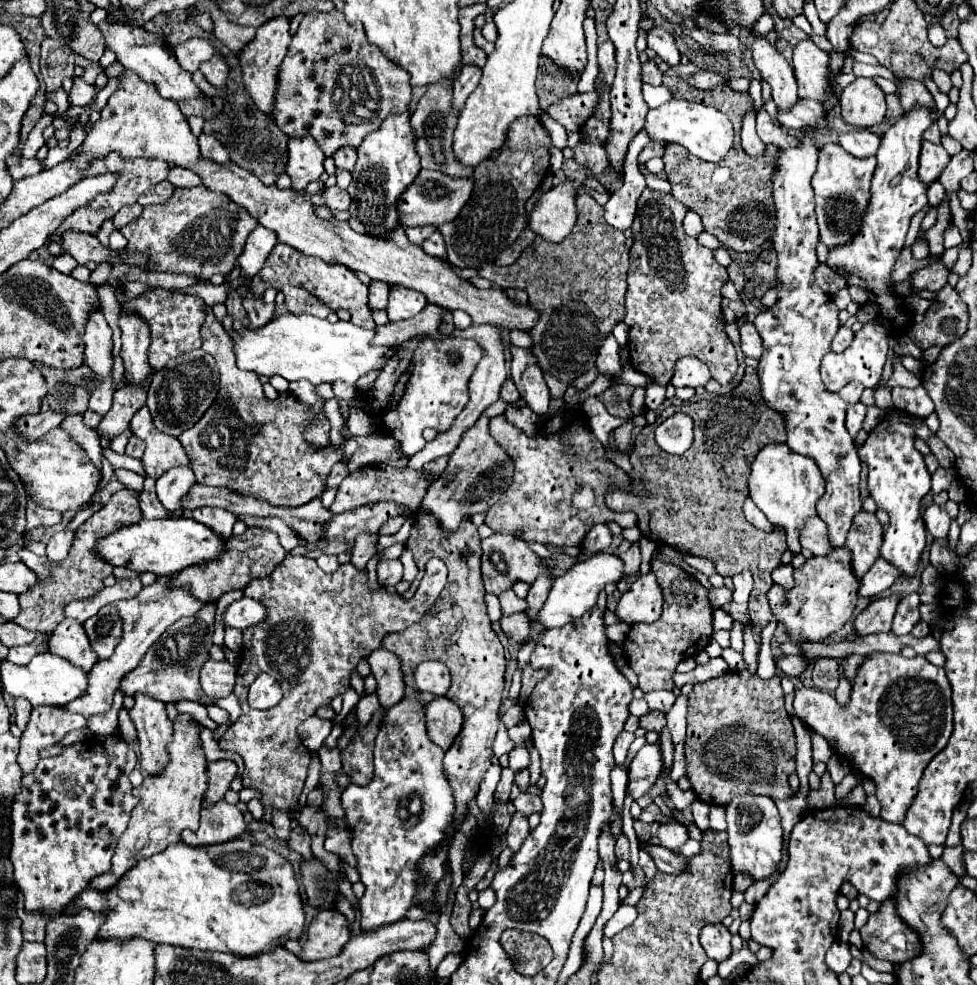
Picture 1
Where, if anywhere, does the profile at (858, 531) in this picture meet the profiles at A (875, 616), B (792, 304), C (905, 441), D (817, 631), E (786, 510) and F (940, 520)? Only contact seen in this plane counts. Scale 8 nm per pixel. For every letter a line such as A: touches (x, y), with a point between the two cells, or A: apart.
A: apart
B: touches (850, 527)
C: touches (882, 541)
D: touches (850, 564)
E: apart
F: apart

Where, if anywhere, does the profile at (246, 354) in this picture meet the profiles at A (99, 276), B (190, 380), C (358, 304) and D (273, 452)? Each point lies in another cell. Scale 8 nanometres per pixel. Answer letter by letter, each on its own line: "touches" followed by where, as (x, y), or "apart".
A: apart
B: apart
C: touches (361, 326)
D: touches (235, 358)

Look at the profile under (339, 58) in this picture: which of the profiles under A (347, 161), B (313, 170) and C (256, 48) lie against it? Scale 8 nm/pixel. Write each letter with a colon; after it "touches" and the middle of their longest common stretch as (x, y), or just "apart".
A: touches (343, 147)
B: touches (311, 139)
C: touches (277, 72)

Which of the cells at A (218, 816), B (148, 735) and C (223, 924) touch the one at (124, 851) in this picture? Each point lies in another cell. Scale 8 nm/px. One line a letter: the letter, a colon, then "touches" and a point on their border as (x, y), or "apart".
A: touches (190, 829)
B: touches (168, 752)
C: touches (130, 869)

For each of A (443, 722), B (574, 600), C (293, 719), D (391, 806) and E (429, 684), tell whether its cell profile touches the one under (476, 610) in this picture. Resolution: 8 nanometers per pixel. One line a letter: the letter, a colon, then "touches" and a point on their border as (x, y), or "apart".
A: touches (462, 719)
B: apart
C: touches (431, 606)
D: touches (450, 787)
E: touches (440, 662)

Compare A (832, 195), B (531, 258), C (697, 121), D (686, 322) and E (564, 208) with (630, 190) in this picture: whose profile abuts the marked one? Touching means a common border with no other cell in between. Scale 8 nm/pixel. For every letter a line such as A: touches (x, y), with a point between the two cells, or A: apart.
A: apart
B: touches (608, 223)
C: touches (647, 133)
D: touches (636, 207)
E: apart

